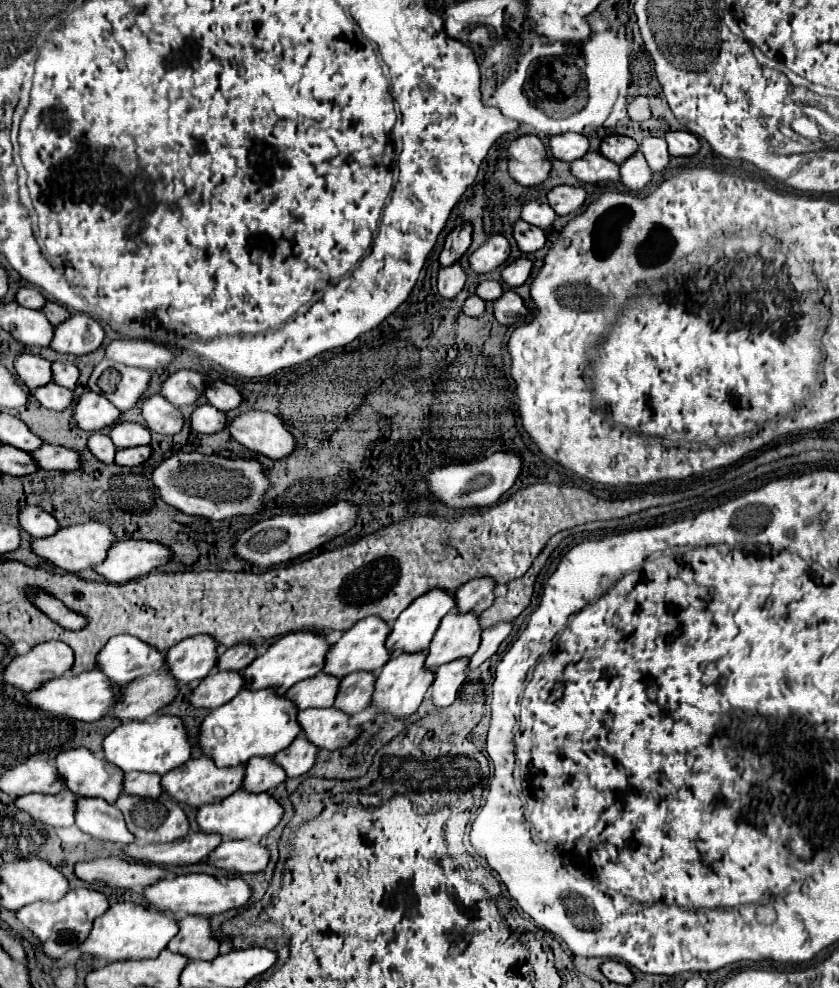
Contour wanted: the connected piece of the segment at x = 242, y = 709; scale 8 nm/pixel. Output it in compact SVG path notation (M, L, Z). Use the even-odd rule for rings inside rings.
M242 690L234 700L212 710L202 720L196 734L196 746L202 750L202 756L214 760L218 768L240 766L254 756L274 756L288 748L300 734L300 728L296 728L296 712L298 708L292 708L284 696L276 696L268 690Z

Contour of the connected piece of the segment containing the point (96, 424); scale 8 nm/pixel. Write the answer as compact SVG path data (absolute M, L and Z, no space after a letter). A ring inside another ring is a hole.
M88 390L76 400L72 418L80 430L98 432L106 426L112 426L120 418L120 410L112 406L104 394Z

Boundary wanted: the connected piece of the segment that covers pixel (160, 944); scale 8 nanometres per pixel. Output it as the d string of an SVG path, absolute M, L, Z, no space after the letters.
M118 902L94 922L88 938L78 946L78 950L92 958L96 968L98 962L156 958L160 950L168 946L168 940L172 940L172 936L176 936L176 920L172 916L144 906L136 906L132 902Z

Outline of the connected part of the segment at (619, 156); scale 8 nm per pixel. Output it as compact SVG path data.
M612 134L612 136L606 136L602 142L600 142L600 154L616 164L622 164L624 158L632 156L632 152L636 152L638 144L628 138L628 136L620 136L620 134Z

